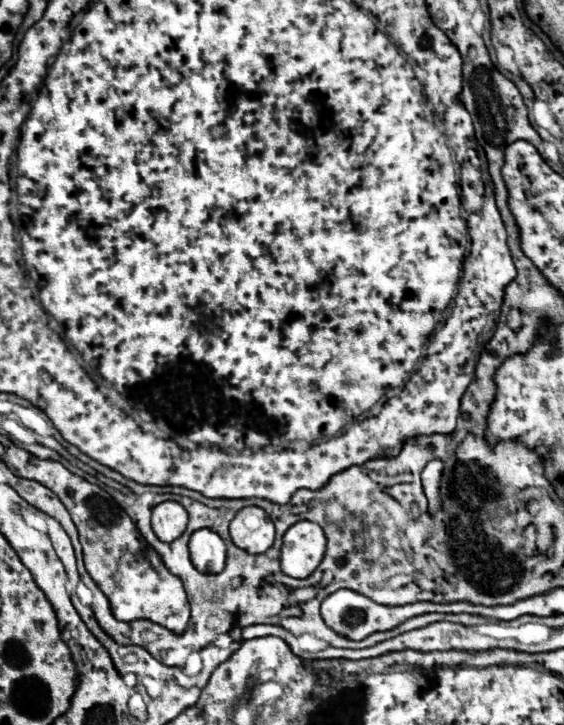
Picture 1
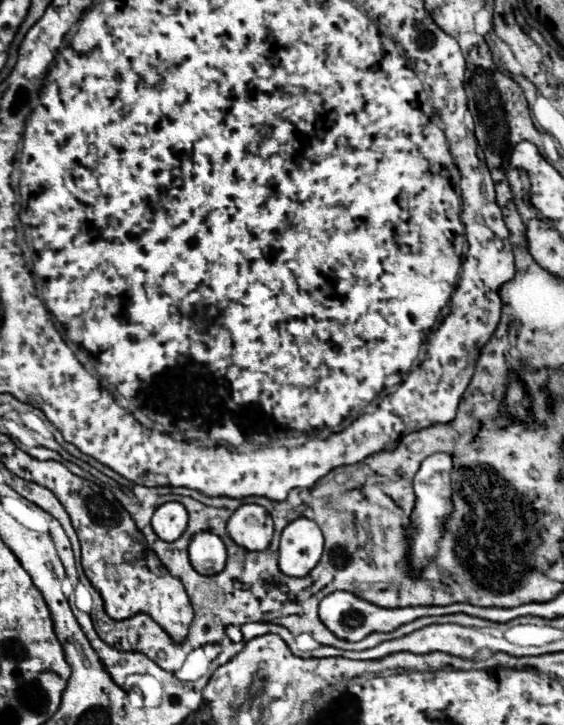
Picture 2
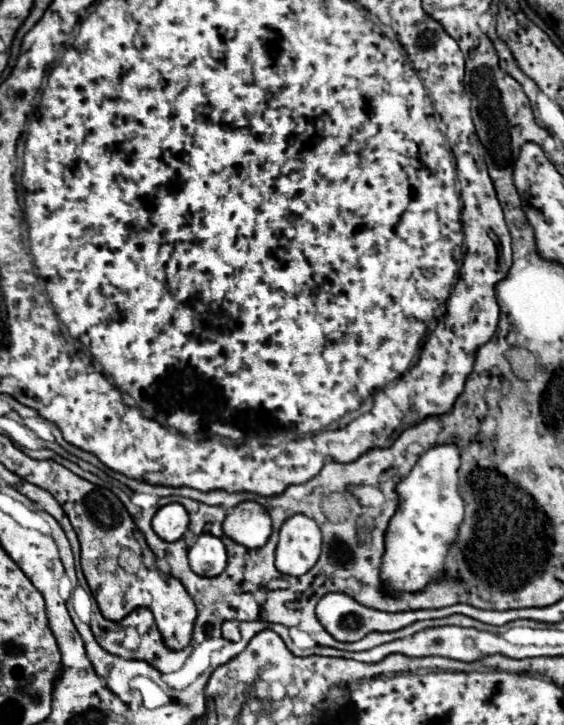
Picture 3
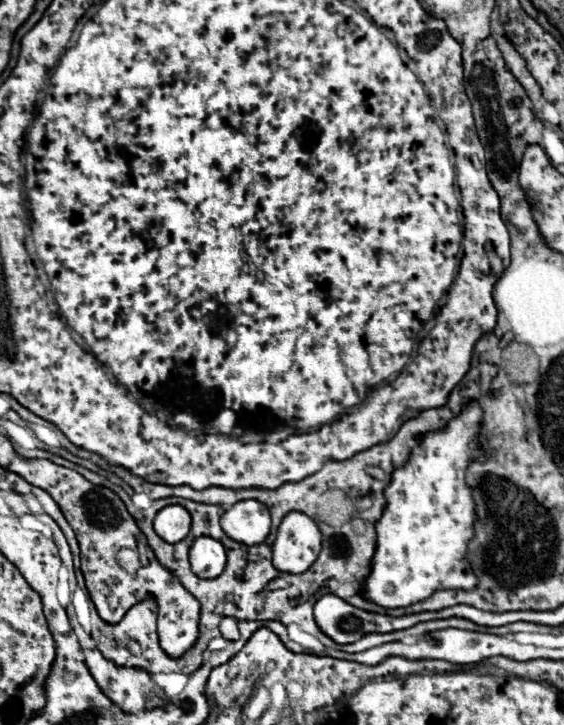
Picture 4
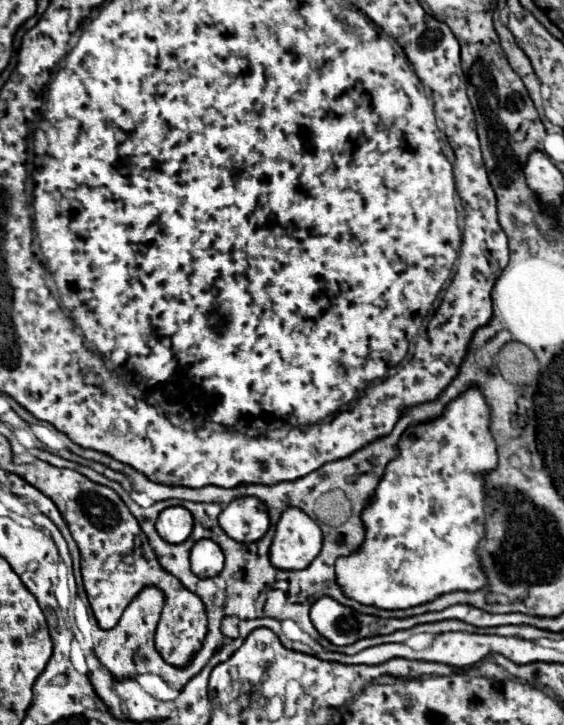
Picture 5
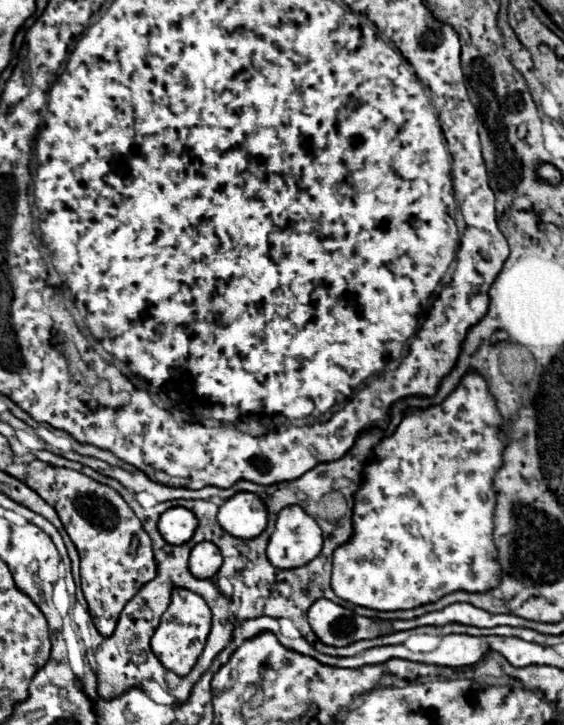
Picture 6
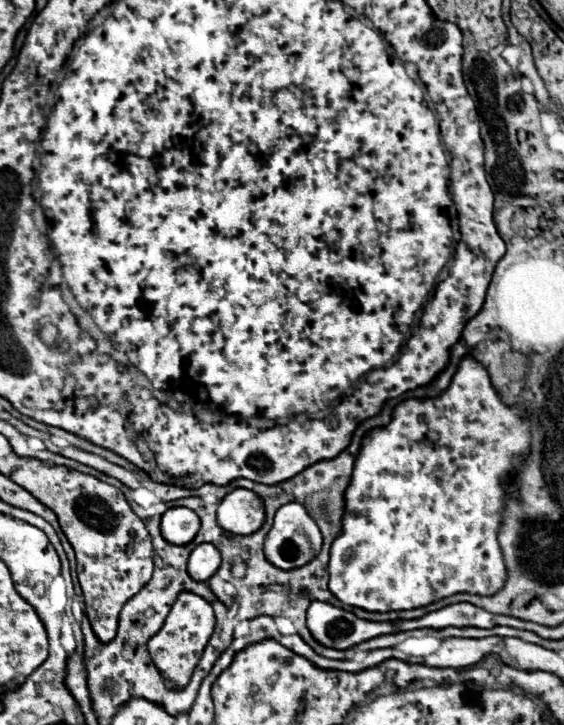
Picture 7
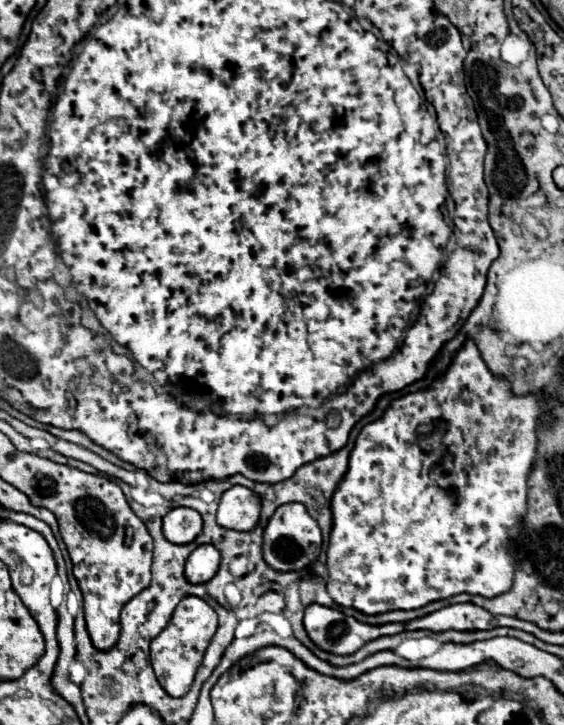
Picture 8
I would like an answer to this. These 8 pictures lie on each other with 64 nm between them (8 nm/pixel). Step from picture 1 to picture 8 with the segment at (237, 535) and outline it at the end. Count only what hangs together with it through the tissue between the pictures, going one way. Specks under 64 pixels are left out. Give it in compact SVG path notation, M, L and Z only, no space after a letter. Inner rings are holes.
M232 486L220 498L216 522L228 530L248 532L260 522L260 510L262 500L258 494L244 486Z

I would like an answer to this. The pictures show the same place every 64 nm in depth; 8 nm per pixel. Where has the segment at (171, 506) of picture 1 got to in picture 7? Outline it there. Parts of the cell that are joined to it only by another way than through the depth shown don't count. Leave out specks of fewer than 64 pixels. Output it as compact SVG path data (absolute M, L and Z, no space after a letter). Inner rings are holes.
M170 508L164 512L160 530L170 544L188 544L200 528L200 518L188 508Z

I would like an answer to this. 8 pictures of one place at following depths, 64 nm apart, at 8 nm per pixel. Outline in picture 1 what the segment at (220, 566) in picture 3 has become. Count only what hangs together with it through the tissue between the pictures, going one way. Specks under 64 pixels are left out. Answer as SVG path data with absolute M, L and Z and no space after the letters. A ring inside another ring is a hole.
M208 528L196 530L190 536L190 560L198 572L222 572L226 560L222 538Z

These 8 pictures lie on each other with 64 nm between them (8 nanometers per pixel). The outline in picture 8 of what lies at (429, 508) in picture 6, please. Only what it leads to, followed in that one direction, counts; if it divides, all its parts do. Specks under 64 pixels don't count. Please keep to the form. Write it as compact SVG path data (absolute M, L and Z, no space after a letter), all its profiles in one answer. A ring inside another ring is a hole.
M466 340L462 350L454 356L452 366L448 368L446 376L436 380L430 390L396 398L380 420L366 424L356 440L352 454L350 454L350 468L348 468L346 476L342 478L342 484L338 484L338 492L334 492L334 504L332 504L334 528L330 534L328 564L326 564L328 566L326 588L328 588L328 594L334 598L334 602L340 606L356 608L364 614L382 614L382 612L390 612L390 610L422 608L428 602L450 598L460 592L480 594L484 598L494 598L494 596L510 590L512 578L514 578L514 560L510 556L508 542L512 538L520 536L522 516L526 514L526 476L528 476L530 466L534 462L534 456L536 456L536 420L540 414L542 414L542 406L536 400L536 396L514 396L510 383L503 377L494 376L484 360L480 358L476 344L472 340ZM432 422L442 422L446 426L446 430L442 432L442 444L446 446L446 452L452 456L452 464L444 464L444 470L450 474L450 486L454 488L454 496L450 496L442 486L438 486L430 478L430 472L436 466L436 462L418 446L418 438L416 438L418 426L432 424Z

